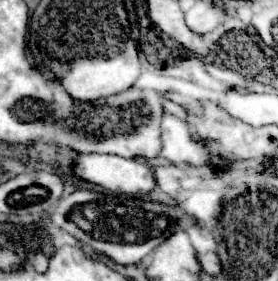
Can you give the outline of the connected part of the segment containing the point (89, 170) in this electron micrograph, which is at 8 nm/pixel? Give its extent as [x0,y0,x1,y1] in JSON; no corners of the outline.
[74,155,152,197]

